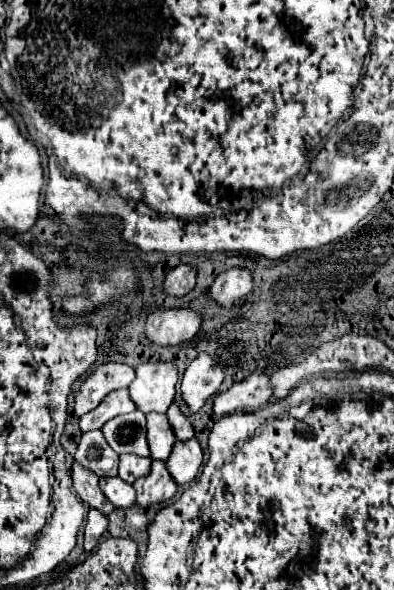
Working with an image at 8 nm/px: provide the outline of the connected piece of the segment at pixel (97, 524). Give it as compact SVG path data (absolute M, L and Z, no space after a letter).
M89 509L87 523L85 523L85 551L87 553L95 549L105 529L107 529L107 517L97 509Z

